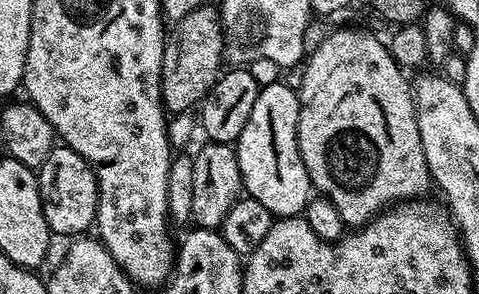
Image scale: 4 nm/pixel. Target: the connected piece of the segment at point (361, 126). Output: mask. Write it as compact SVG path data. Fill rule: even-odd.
M349 27L343 28L342 31L333 31L312 51L313 48L308 52L307 58L304 60L303 68L305 67L305 72L301 75L301 87L299 86L301 108L299 109L299 121L297 122L297 148L301 154L303 165L309 174L312 190L318 196L329 199L331 205L335 205L339 217L343 217L345 224L356 229L370 223L372 219L376 219L378 215L396 204L413 201L424 196L421 194L428 187L431 187L427 157L423 153L423 141L419 141L419 121L417 120L415 91L410 80L409 83L405 80L406 72L391 57L388 46L382 40L380 43L375 36L368 35L365 31L352 31Z

